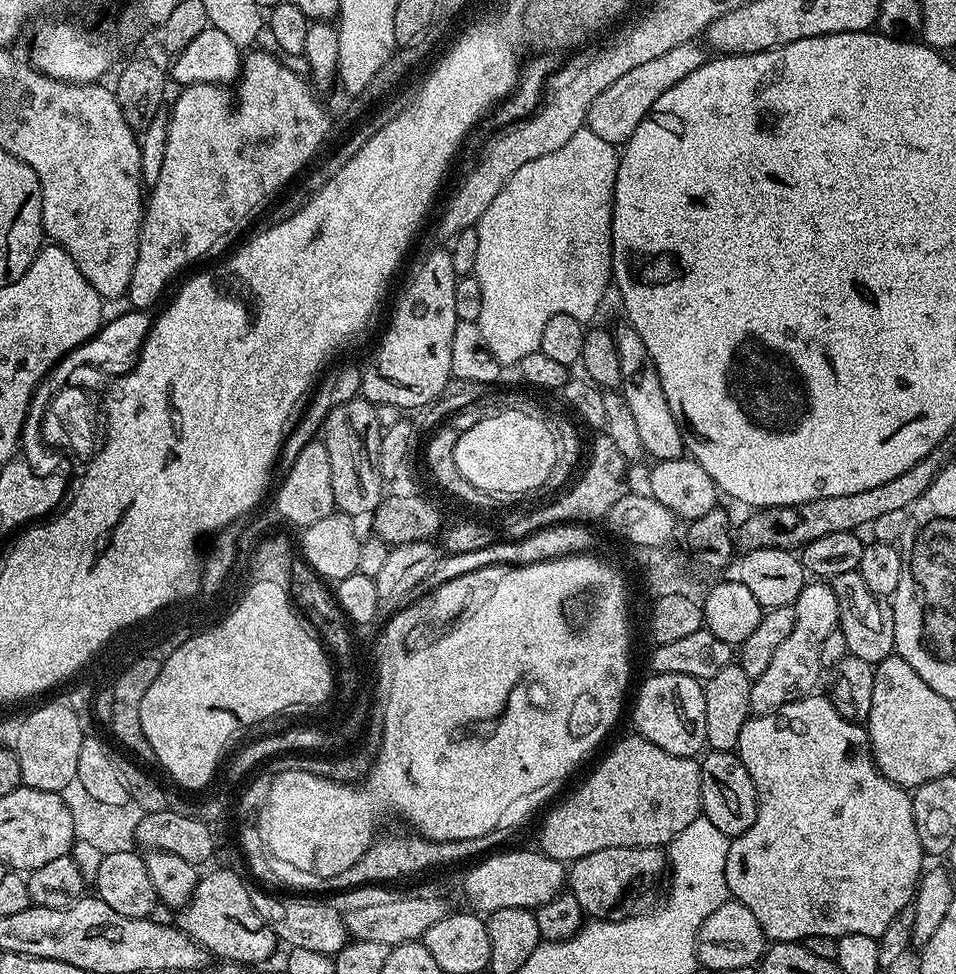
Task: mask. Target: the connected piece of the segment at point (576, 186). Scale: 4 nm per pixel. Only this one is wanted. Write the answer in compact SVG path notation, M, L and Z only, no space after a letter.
M585 126L578 130L578 134L574 134L574 138L570 138L570 142L566 142L566 146L554 150L554 154L534 158L534 162L526 162L526 166L514 170L514 174L508 179L506 186L502 186L502 190L498 190L498 198L494 198L494 202L490 202L490 206L486 206L480 223L475 225L474 228L474 233L476 232L476 270L474 270L474 277L482 292L482 310L478 323L482 330L482 338L490 350L490 354L494 354L494 358L498 358L501 366L519 365L520 360L526 358L526 354L539 352L542 330L546 330L546 322L550 322L550 318L554 318L554 314L570 314L570 318L581 322L589 322L588 320L595 318L596 311L599 310L600 303L604 300L604 291L610 288L613 283L612 203L614 202L614 182L616 181L619 165L620 158L617 145L605 142L603 138L598 138L598 134L594 134Z

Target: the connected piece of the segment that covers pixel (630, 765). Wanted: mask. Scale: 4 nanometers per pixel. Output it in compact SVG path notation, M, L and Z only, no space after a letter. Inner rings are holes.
M631 735L618 741L584 785L545 818L539 847L550 858L571 862L610 846L667 846L701 815L699 763L691 756L666 754L643 736Z

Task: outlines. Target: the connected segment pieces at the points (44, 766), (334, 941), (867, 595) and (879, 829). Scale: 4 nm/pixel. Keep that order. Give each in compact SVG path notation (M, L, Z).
M64 708L44 709L35 715L27 713L20 729L15 729L14 751L20 767L20 782L25 788L63 793L64 788L73 787L78 770L78 750L82 750L85 733L77 727L72 712Z
M252 892L254 910L274 930L277 941L288 948L314 950L317 954L335 957L346 947L350 939L344 921L345 913L334 910L325 900L311 900L308 894L286 894L290 896L271 896L268 892Z
M858 570L850 574L838 574L830 581L830 587L838 598L840 611L838 630L846 638L848 655L862 658L862 662L870 662L873 666L883 662L887 656L893 655L896 643L894 642L894 614L891 603L875 596L870 586L862 582L862 574Z
M809 694L807 696L803 696L801 700L795 700L789 704L783 704L777 712L765 712L763 714L753 715L742 726L742 734L738 734L736 752L738 753L742 763L746 766L746 770L750 770L750 778L756 787L756 821L754 822L754 826L750 826L750 830L746 830L740 836L731 837L728 846L728 853L726 854L726 886L728 887L728 895L731 899L742 903L742 905L746 906L746 908L754 914L755 918L758 920L758 925L760 925L764 931L764 935L772 942L802 942L811 936L834 936L839 938L846 934L866 934L867 936L875 936L879 938L883 934L883 931L886 930L887 926L890 925L890 922L893 922L894 918L898 917L902 908L907 904L912 903L916 894L916 886L920 883L922 869L925 867L924 860L926 861L926 853L923 846L918 842L918 830L914 826L912 798L905 789L900 788L894 782L887 780L887 778L885 778L883 774L876 769L876 763L872 757L872 747L868 741L867 727L865 727L864 724L855 724L846 718L842 718L842 714L838 714L838 710L834 710L832 701L828 699L827 695L816 695L817 694Z

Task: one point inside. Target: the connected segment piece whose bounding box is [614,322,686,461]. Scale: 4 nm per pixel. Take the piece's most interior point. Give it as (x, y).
(639, 384)

